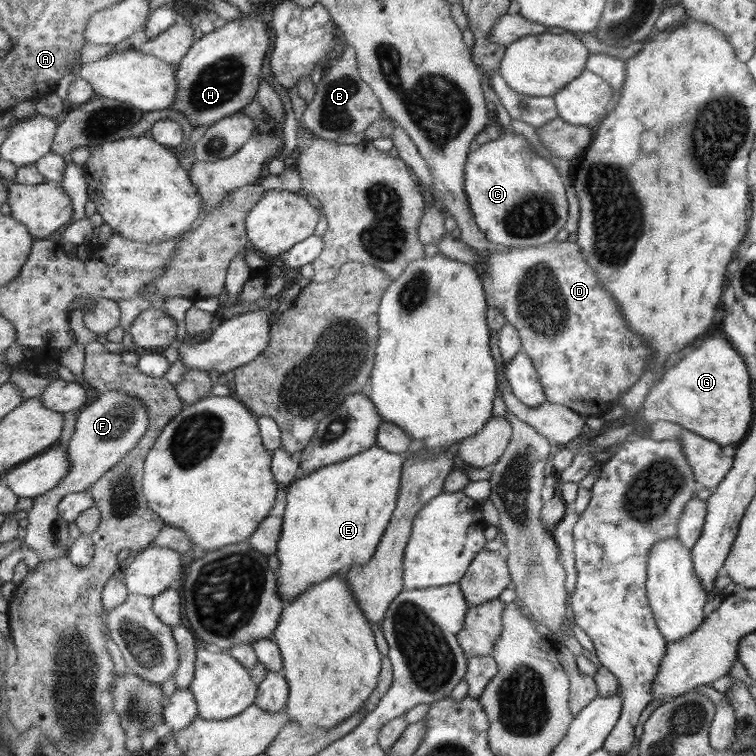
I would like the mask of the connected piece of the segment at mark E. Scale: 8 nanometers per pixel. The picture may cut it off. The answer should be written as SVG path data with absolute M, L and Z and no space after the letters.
M377 444L372 445L368 450L364 450L343 460L342 462L337 462L336 464L329 464L328 466L323 466L318 470L312 470L310 474L303 476L298 480L294 480L291 484L286 488L287 497L286 497L286 507L285 512L283 514L283 523L281 528L281 535L278 541L278 550L276 555L278 555L278 559L280 560L280 567L275 571L278 575L278 593L281 596L281 599L286 602L291 602L297 596L302 595L310 585L324 583L324 581L328 581L328 579L332 579L334 575L340 575L340 572L346 568L352 567L360 567L362 565L366 565L370 559L372 559L372 555L374 555L374 550L378 543L380 543L380 539L392 518L394 509L396 508L397 496L400 490L400 481L402 474L402 467L406 456L401 453L391 453L383 448L380 448Z

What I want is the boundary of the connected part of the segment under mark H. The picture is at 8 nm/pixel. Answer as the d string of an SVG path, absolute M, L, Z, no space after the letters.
M241 14L224 26L202 35L177 65L178 92L172 109L180 111L192 127L210 127L218 120L242 111L252 103L260 78L262 60L268 50L268 30L259 15Z

